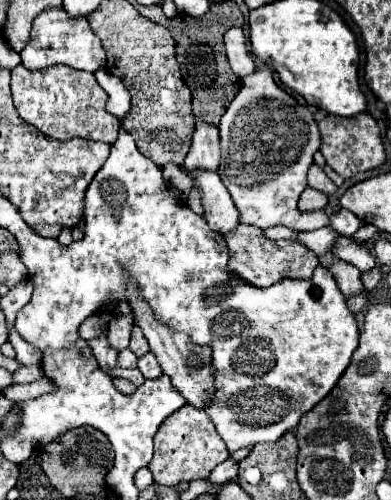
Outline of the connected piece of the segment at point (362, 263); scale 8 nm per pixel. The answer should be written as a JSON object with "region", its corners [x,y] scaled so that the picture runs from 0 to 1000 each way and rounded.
{"region":[[[862,472],[849,506],[867,518],[908,530],[926,546],[959,534],[959,516],[898,476]]]}

